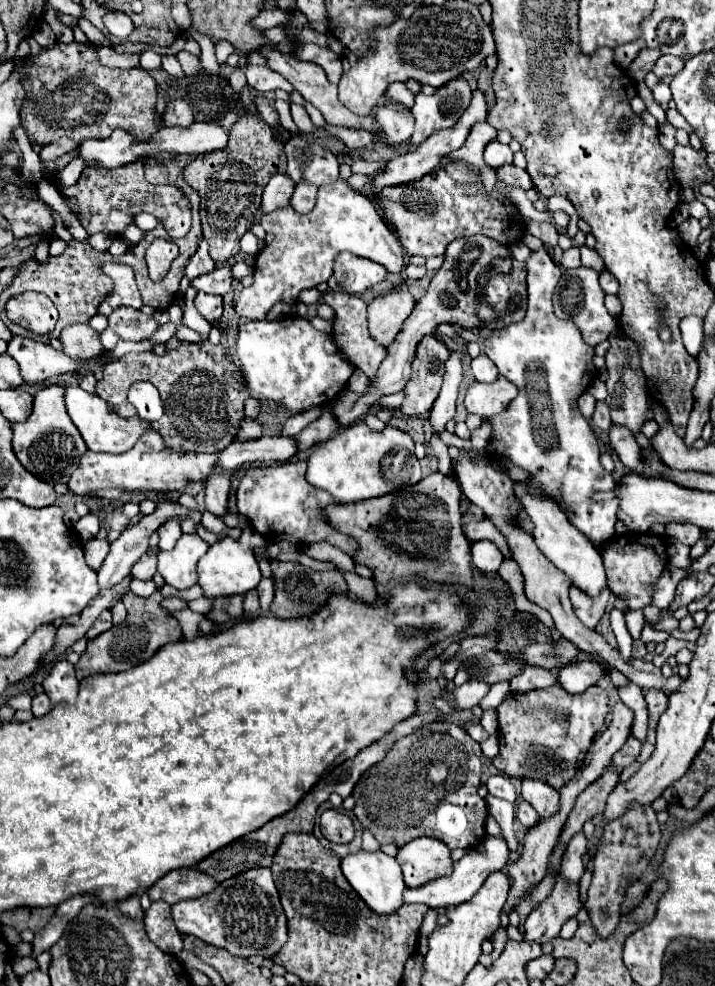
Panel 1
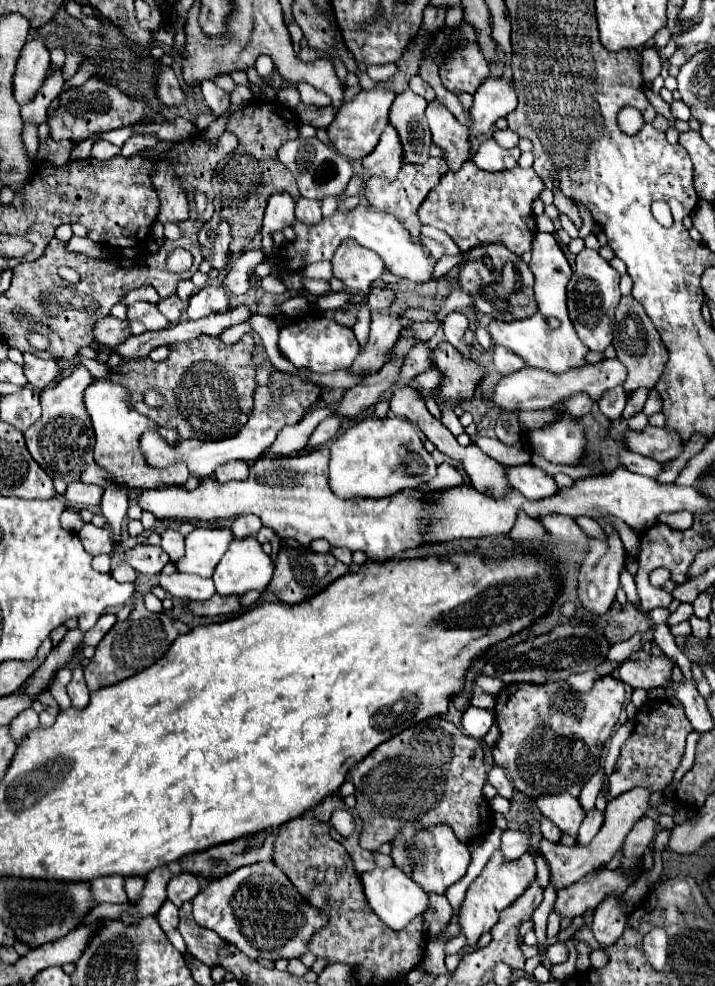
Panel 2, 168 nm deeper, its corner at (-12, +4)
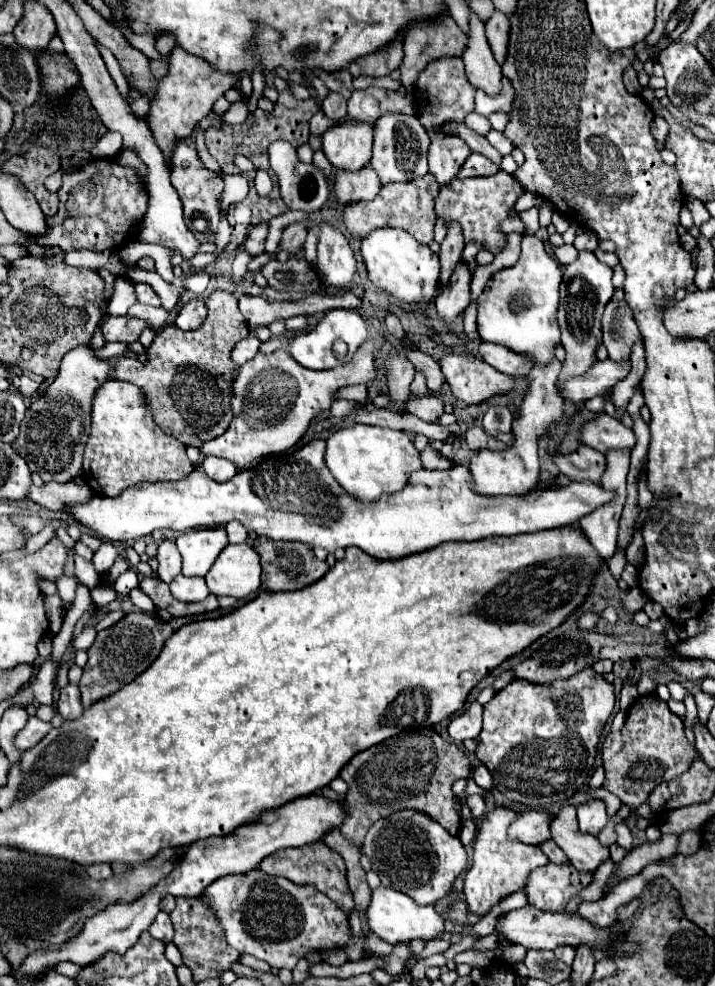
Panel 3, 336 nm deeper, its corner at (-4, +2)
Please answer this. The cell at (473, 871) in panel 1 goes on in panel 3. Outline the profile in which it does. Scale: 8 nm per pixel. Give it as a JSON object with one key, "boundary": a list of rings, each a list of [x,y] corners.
{"boundary":[[[525,811],[521,817],[509,827],[509,839],[529,843],[529,845],[539,845],[547,839],[551,839],[549,825],[553,821],[553,813],[549,811]]]}

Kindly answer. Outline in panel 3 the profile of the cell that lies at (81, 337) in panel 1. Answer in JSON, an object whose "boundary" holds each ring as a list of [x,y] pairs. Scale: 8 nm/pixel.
{"boundary":[[[129,315],[123,317],[107,317],[105,325],[103,325],[103,335],[105,341],[123,341],[123,343],[133,343],[139,339],[139,335],[143,333],[143,329],[147,329],[149,323],[143,319],[135,319]]]}

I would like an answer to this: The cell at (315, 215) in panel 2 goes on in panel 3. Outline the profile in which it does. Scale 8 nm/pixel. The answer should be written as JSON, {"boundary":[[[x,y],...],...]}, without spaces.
{"boundary":[[[291,223],[291,225],[287,225],[283,229],[279,249],[285,251],[285,253],[289,253],[289,255],[295,255],[303,247],[305,237],[307,237],[307,229],[301,223]]]}

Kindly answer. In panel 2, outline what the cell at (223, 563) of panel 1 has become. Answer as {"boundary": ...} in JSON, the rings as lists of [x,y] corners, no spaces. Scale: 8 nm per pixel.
{"boundary":[[[251,537],[233,539],[213,573],[215,589],[223,597],[245,595],[253,589],[263,591],[271,577],[273,561]]]}

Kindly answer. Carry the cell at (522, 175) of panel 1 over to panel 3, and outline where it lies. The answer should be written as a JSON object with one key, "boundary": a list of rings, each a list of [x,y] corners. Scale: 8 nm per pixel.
{"boundary":[[[505,171],[493,177],[473,177],[473,179],[453,179],[453,183],[441,187],[435,199],[435,213],[449,221],[457,221],[463,227],[465,243],[479,241],[485,249],[499,253],[505,247],[505,235],[499,231],[499,223],[507,219],[509,209],[515,205],[523,187]]]}

